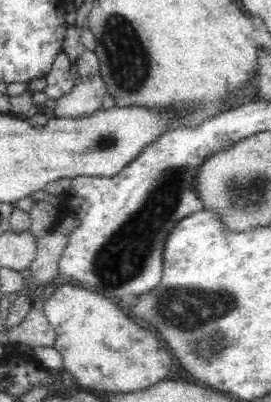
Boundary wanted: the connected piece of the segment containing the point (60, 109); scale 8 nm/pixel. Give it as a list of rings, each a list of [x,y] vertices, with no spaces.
[[[96,74],[94,78],[76,83],[68,94],[57,98],[51,117],[84,119],[102,109],[101,104],[106,94],[104,83]]]

